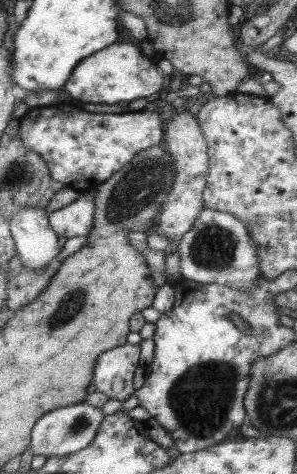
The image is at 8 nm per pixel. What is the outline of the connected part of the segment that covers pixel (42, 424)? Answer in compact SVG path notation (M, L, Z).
M87 402L53 409L43 414L37 422L34 422L33 428L29 432L31 436L29 436L29 444L27 444L26 450L31 451L33 455L41 454L45 458L50 456L60 457L80 451L93 440L103 417L105 417L105 414L102 413L101 408L91 406Z

